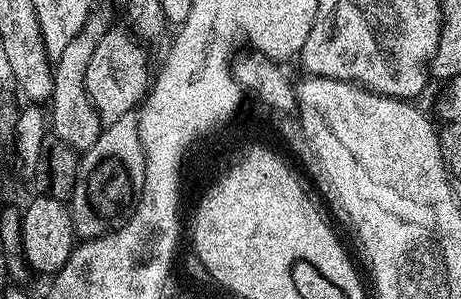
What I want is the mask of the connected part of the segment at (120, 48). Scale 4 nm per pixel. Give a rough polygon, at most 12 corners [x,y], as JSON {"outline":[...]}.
{"outline":[[102,34],[86,91],[104,125],[129,116],[150,88],[145,46]]}

